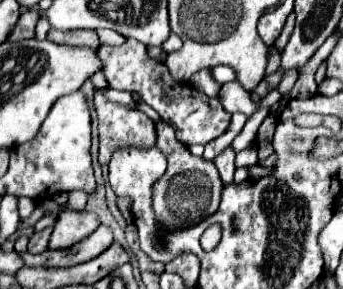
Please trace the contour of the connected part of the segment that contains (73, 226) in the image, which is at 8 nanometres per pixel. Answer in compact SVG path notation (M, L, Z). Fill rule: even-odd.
M65 210L63 216L57 218L55 230L49 240L49 250L63 250L71 248L73 244L81 242L89 234L93 234L99 226L99 218L91 212L71 212Z

